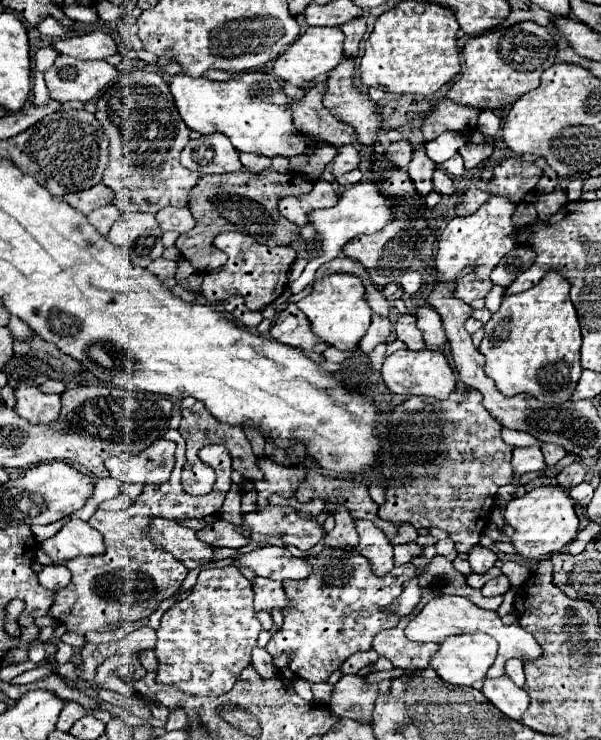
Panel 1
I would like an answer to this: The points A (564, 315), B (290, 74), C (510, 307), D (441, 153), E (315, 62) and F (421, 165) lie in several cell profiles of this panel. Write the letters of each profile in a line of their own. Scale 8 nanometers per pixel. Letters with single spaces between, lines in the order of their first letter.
A C
B E
D
F

